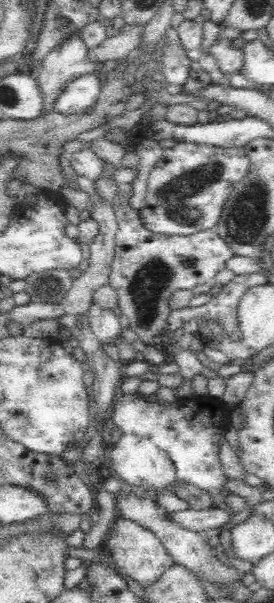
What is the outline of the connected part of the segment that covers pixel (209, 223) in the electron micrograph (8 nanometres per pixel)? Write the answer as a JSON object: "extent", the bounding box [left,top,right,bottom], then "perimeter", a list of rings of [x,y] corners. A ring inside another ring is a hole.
{"extent":[137,143,247,236],"perimeter":[[[178,143],[163,150],[161,159],[149,169],[143,207],[137,210],[145,229],[168,236],[191,235],[214,229],[230,189],[247,173],[245,148],[220,148]]]}

